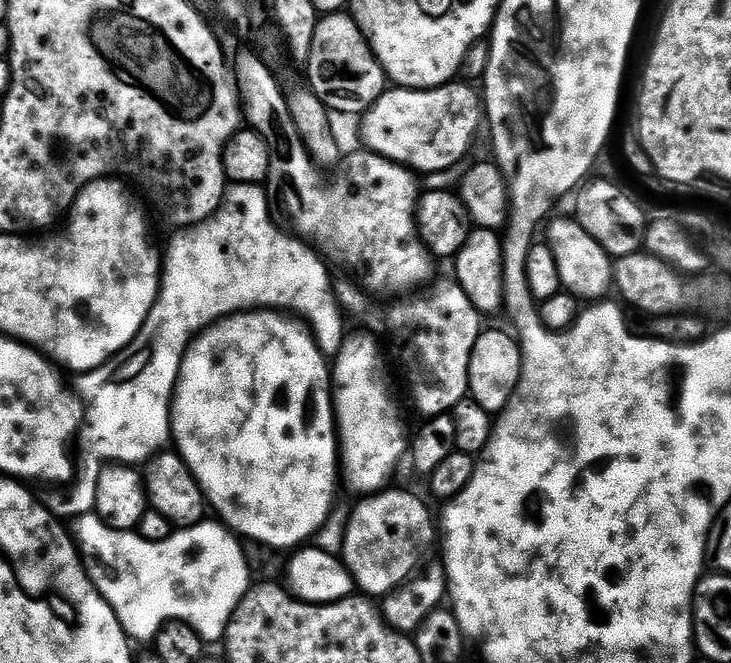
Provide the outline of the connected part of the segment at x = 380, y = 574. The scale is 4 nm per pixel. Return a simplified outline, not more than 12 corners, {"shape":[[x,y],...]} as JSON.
{"shape":[[414,493],[361,499],[342,560],[383,598],[411,580],[438,540]]}

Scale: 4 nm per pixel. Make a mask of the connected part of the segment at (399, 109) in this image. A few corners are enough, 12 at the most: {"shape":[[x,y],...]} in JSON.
{"shape":[[464,82],[389,87],[363,113],[367,151],[444,172],[485,119]]}

